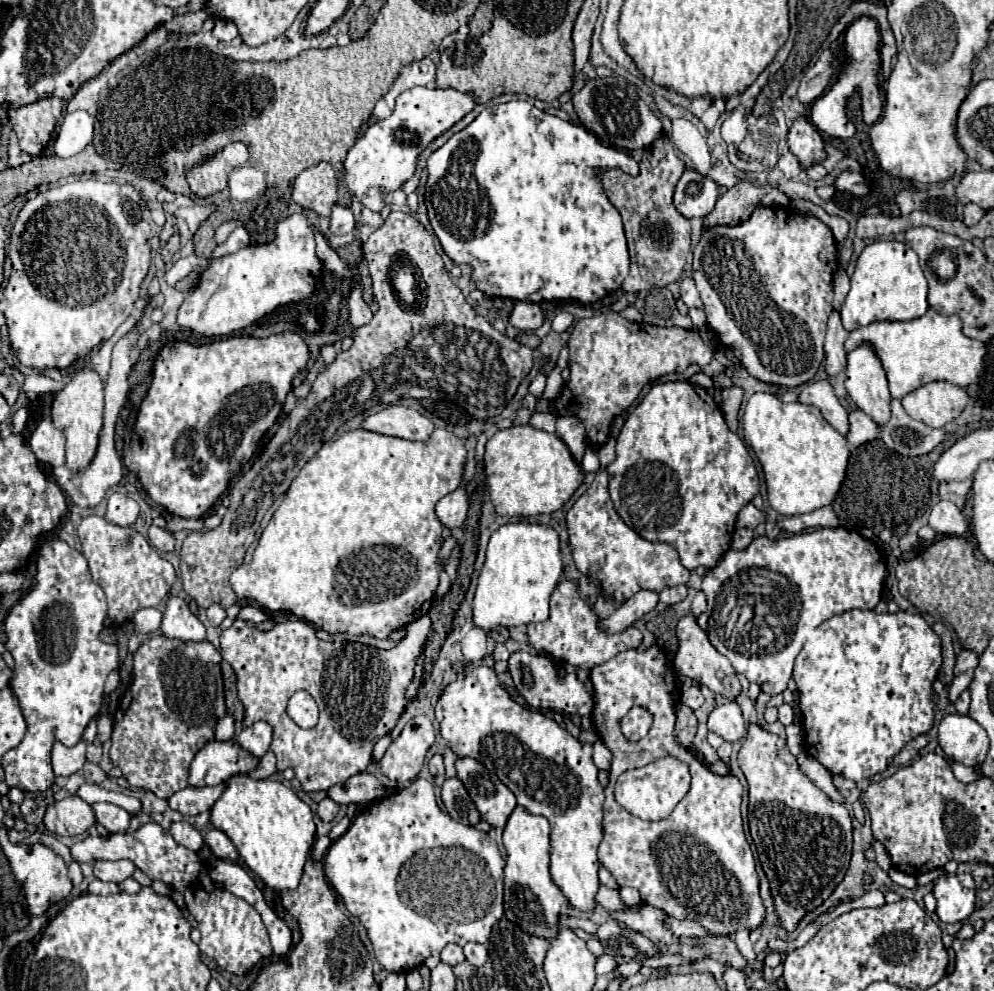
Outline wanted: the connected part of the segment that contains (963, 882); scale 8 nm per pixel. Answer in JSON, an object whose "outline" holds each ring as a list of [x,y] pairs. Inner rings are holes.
{"outline":[[[969,873],[945,875],[933,887],[937,915],[943,923],[965,921],[975,909],[975,883]]]}

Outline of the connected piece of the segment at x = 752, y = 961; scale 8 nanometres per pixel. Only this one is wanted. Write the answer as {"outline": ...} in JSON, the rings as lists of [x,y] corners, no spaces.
{"outline":[[[745,929],[737,933],[737,949],[739,949],[739,953],[743,955],[743,959],[751,965],[753,971],[763,973],[763,963],[757,959],[757,955],[755,955],[755,951],[753,951],[753,943],[751,943],[749,933],[747,933]]]}

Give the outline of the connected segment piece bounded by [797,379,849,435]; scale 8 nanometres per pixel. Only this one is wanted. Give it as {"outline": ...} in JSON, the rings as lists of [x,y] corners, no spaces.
{"outline":[[[827,379],[805,383],[803,389],[797,395],[797,401],[807,403],[807,405],[815,405],[823,413],[827,423],[833,429],[837,429],[841,435],[845,435],[849,431],[847,411],[837,401],[837,397],[833,393],[833,387],[831,387],[831,383]]]}

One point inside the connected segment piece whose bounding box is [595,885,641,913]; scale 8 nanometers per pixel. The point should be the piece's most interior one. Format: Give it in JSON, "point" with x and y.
{"point":[607,897]}

